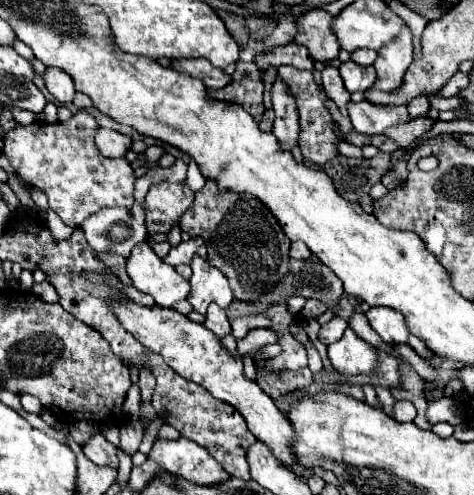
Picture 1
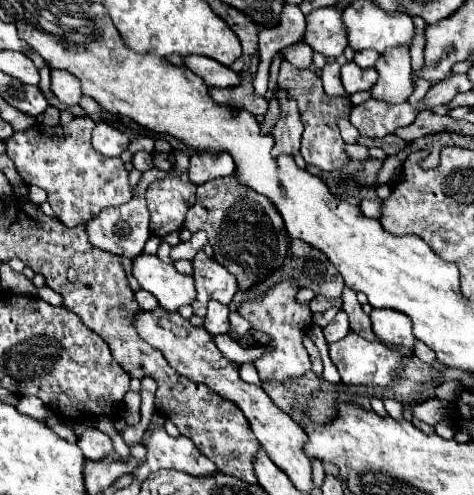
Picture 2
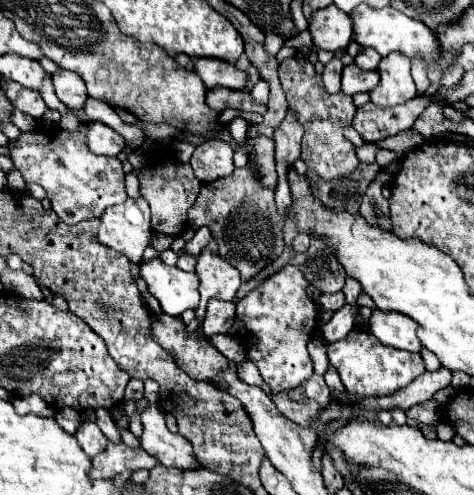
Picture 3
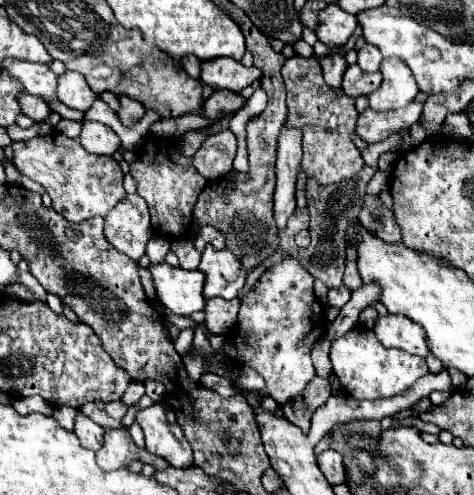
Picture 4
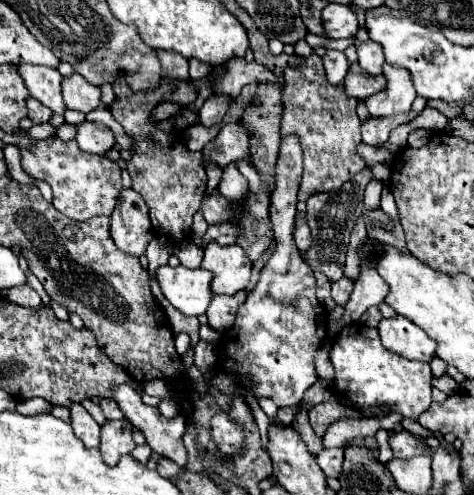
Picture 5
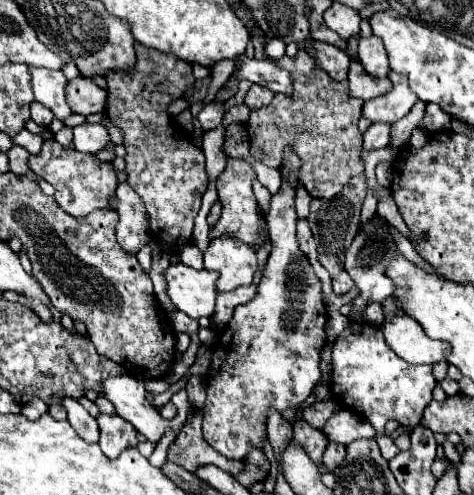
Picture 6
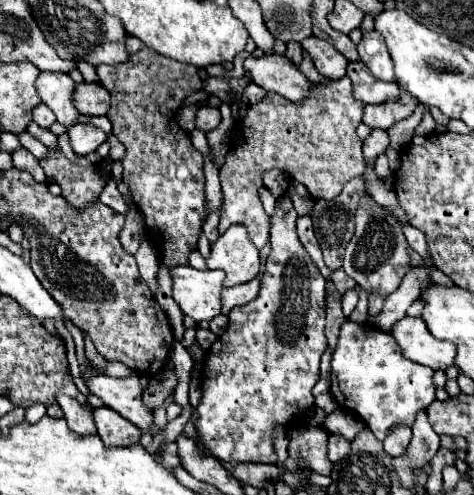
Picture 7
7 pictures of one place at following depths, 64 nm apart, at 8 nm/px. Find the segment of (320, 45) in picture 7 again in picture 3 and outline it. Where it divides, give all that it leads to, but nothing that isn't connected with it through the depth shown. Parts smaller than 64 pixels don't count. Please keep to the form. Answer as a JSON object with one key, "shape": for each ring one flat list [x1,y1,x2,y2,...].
{"shape":[[334,56,322,70,322,80,324,80,324,86,330,94,334,92,340,92,340,78,342,78,342,60,338,56]]}

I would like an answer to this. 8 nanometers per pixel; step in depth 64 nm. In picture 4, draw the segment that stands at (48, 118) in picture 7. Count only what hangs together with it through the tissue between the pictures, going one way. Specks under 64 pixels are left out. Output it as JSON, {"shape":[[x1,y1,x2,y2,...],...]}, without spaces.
{"shape":[[22,92,22,94,20,94,20,106,22,106,24,114,26,114,28,118,32,118,34,122,44,122,44,120,50,116,48,104,46,104,42,98,32,96,32,94,28,94,28,92]]}

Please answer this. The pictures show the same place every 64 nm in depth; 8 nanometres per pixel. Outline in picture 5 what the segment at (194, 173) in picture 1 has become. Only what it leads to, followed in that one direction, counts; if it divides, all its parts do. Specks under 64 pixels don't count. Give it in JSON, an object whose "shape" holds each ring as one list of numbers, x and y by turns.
{"shape":[[232,122,232,124,222,126,222,130,214,138,214,142,208,142,204,146,202,154,204,154,204,160,212,158,222,168,230,162,236,162,236,160,246,160,252,168,256,168,250,158,248,146,250,146,248,132,242,128,242,124]]}

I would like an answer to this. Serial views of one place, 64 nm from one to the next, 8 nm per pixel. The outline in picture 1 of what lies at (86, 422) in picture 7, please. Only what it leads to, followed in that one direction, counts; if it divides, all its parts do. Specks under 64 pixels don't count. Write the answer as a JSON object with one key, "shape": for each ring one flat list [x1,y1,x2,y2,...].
{"shape":[[100,432,92,434,84,444,82,444,82,452,98,466,118,466,118,458,116,458,116,446,110,444]]}

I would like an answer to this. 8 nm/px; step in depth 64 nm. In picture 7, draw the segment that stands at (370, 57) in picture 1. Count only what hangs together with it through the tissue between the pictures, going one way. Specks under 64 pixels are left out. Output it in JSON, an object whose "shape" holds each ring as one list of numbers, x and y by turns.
{"shape":[[376,30,364,32,364,36,362,36,360,44,358,44,358,52,360,52,362,62,368,66,368,70,376,78,380,78,384,82,396,82,390,52,388,52,388,48,384,44,384,38]]}

